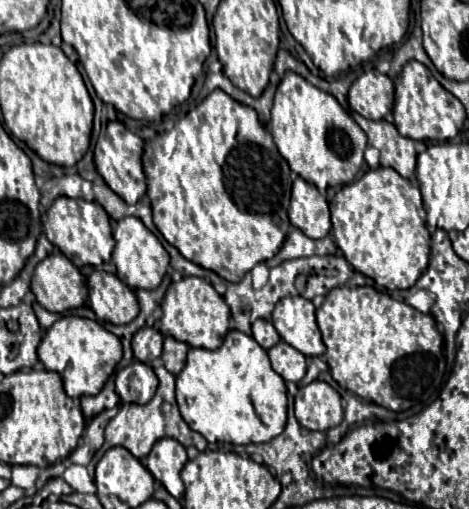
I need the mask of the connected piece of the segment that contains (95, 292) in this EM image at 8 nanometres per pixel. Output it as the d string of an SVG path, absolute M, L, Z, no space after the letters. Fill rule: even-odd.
M94 272L88 278L90 308L102 322L130 324L138 316L138 300L134 292L114 274Z

